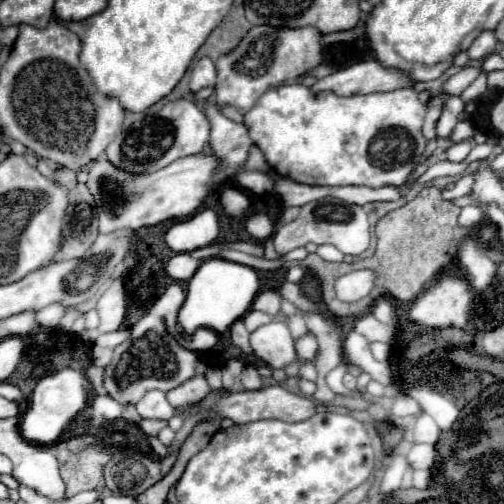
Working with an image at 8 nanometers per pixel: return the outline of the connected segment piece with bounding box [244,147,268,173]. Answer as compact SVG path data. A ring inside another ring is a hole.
M254 147L250 151L250 157L248 157L248 163L244 165L244 169L256 169L256 171L264 171L264 173L268 171L268 163L266 163L266 159L258 147Z

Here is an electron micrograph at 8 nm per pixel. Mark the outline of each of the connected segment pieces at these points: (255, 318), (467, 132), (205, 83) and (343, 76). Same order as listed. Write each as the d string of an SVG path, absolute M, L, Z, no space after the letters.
M250 311L250 313L244 315L244 323L246 323L248 331L256 331L258 327L262 327L262 325L266 325L270 321L272 321L272 317L266 315L266 313L260 313L260 311Z
M464 119L464 121L460 121L460 123L456 125L450 141L452 141L452 143L460 143L460 141L464 141L464 139L468 139L468 137L474 137L476 133L478 133L478 131L474 129L474 125Z
M202 57L192 67L190 91L196 93L196 91L200 91L204 87L214 87L214 85L216 85L216 69L214 69L214 63L208 57Z
M362 61L318 79L310 89L314 95L318 95L318 91L330 91L350 97L376 91L394 91L400 87L410 87L410 83L398 71L388 71L376 61Z

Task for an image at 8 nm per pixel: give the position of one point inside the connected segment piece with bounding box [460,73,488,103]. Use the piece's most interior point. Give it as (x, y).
(477, 88)

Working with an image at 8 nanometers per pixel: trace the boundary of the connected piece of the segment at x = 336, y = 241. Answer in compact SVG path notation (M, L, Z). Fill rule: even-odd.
M320 199L320 201L310 201L300 207L300 217L292 223L282 225L276 235L274 235L274 249L282 257L288 251L296 247L304 247L306 243L328 243L338 247L346 255L360 255L368 249L370 245L370 223L368 215L360 205L348 205L342 203L340 199Z

